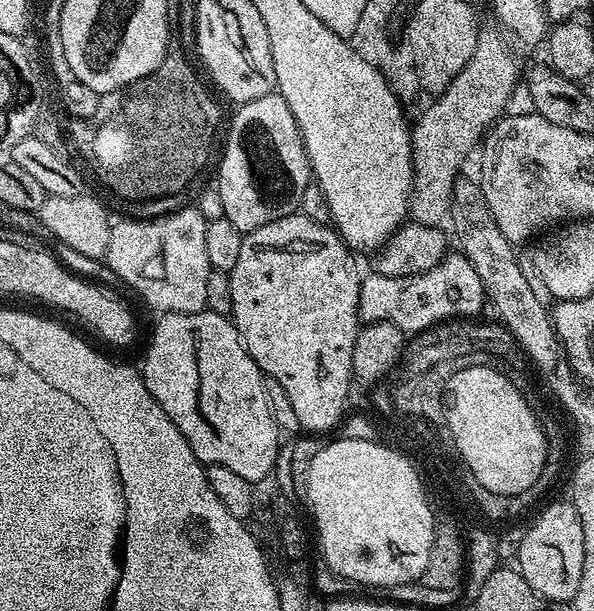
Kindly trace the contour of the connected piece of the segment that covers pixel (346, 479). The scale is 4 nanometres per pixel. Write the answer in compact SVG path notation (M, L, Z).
M337 437L337 442L321 445L318 456L308 466L308 502L320 537L323 565L329 566L342 580L383 588L420 579L435 545L435 516L426 494L418 492L415 475L390 447L370 440Z

